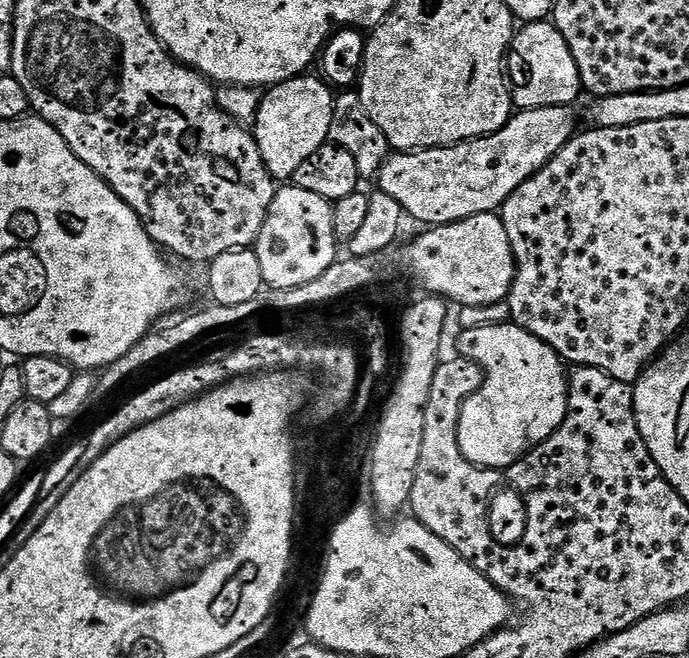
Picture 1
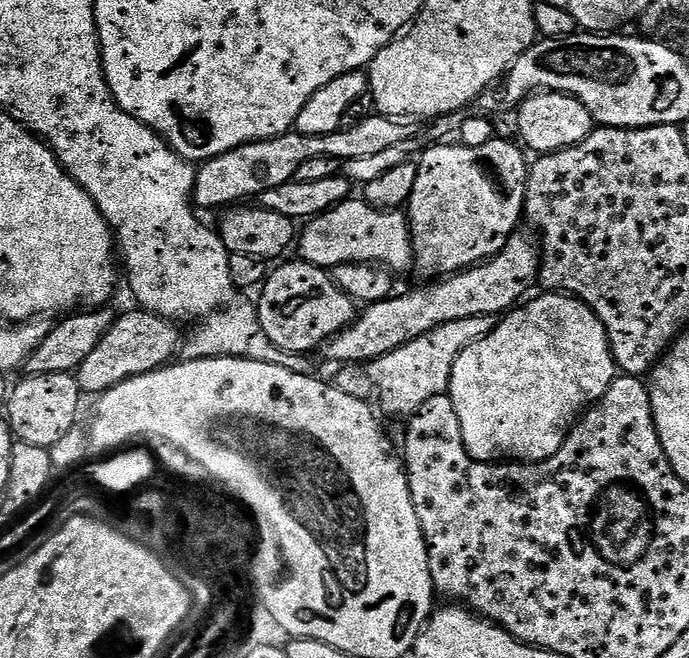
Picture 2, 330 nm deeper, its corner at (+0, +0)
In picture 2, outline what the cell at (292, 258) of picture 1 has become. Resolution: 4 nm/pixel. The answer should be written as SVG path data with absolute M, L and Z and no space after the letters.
M349 198L343 200L336 208L329 212L323 212L321 216L314 216L303 225L298 236L298 248L300 244L299 259L305 264L312 264L315 268L331 270L339 264L375 264L399 274L414 264L412 250L412 230L408 226L408 217L400 210L385 210L371 208L363 198Z

